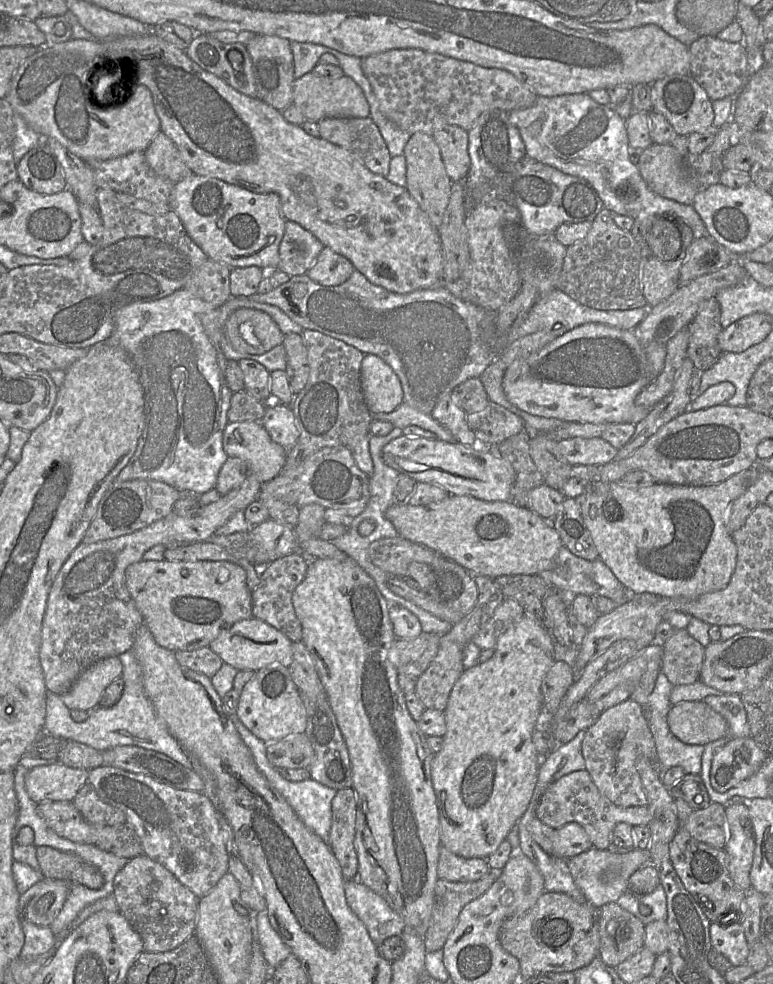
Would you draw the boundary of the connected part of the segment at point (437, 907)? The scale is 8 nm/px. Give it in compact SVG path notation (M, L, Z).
M491 869L485 877L472 882L437 880L431 920L422 936L427 952L443 949L462 909L481 897L493 885L500 872Z

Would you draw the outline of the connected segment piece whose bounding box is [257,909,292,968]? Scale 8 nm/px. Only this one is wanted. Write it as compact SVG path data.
M267 909L257 914L257 928L262 954L269 967L275 968L292 954L292 951L271 926Z

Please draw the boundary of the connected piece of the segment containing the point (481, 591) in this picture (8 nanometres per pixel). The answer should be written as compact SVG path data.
M474 575L473 578L478 589L476 603L457 624L453 625L448 633L441 636L439 649L435 658L427 670L416 679L415 693L425 709L435 709L444 712L450 693L465 670L463 665L463 651L466 644L472 641L481 626L488 621L495 609L505 599L494 579L482 575Z

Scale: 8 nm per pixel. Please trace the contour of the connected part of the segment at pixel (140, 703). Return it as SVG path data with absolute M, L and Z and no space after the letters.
M128 650L118 657L123 665L121 677L124 681L124 689L120 700L112 707L98 706L90 711L89 717L84 722L75 722L72 720L70 709L63 702L61 695L47 691L44 731L57 738L74 740L101 752L118 746L138 746L165 754L183 766L197 772L205 783L202 793L218 806L216 784L212 775L195 756L186 752L169 733L166 725L158 717L153 704L147 697L144 690L142 667L133 651Z

